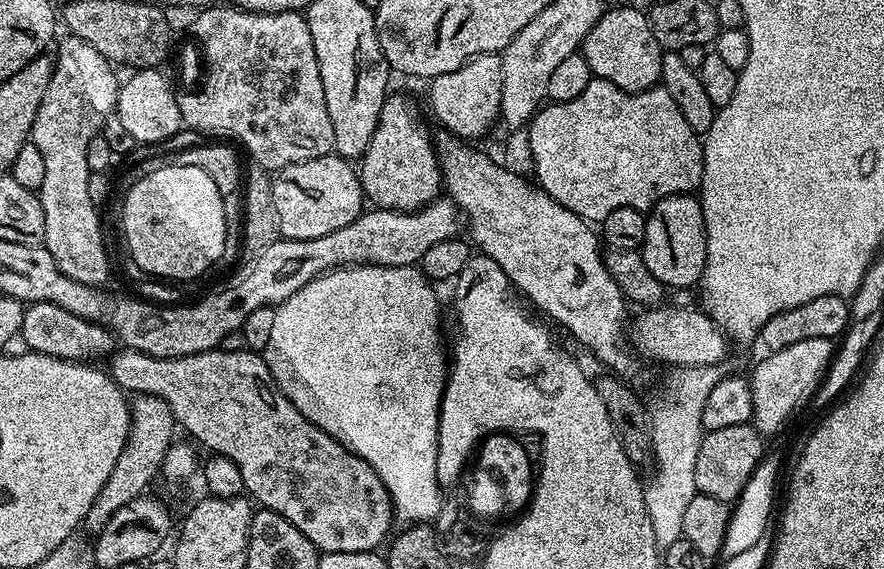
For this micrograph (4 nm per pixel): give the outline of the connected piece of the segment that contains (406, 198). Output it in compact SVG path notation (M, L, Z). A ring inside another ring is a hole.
M389 95L380 111L380 121L374 130L374 138L370 138L370 146L358 164L360 185L364 187L365 197L373 200L376 208L389 208L392 212L419 212L421 208L431 204L442 192L440 161L434 140L428 137L426 129L420 125L412 104L404 96Z

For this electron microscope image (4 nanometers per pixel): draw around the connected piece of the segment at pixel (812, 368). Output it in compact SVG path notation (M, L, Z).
M806 338L806 342L798 342L794 346L786 346L786 350L767 353L756 364L750 375L752 386L752 418L751 423L757 432L771 438L792 416L792 411L813 395L833 360L834 344L826 338Z

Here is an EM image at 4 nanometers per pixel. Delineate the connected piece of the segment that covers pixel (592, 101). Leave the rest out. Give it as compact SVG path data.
M592 79L570 102L548 102L537 111L526 128L532 155L534 180L550 198L589 222L603 222L610 210L630 206L651 210L662 198L683 196L699 189L704 173L701 137L682 118L682 110L663 86L644 92L627 92L605 80Z

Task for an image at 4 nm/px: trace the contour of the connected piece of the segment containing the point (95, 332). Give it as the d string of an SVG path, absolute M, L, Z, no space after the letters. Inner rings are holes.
M50 302L25 307L19 339L24 340L23 347L29 352L73 362L96 362L99 356L111 357L118 348L117 337L104 325L78 318L78 314L70 314L70 310L62 310L62 306L54 306Z

